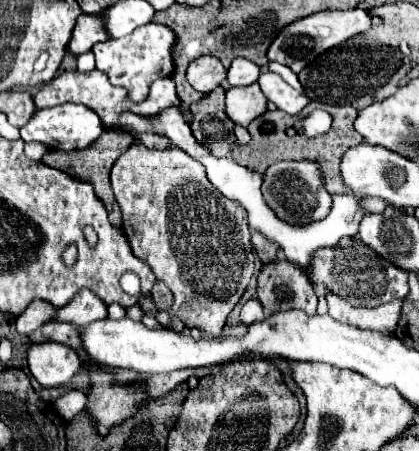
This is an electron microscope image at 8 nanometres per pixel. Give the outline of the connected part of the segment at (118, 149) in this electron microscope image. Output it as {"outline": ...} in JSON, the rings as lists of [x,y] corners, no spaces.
{"outline":[[[104,130],[100,134],[100,138],[96,142],[92,142],[88,148],[84,150],[76,150],[76,152],[60,152],[60,150],[50,150],[48,156],[42,158],[44,164],[56,168],[56,170],[62,170],[78,180],[86,180],[94,186],[94,192],[96,196],[104,202],[108,214],[110,214],[110,222],[120,228],[122,226],[122,218],[120,218],[120,208],[118,208],[118,202],[114,198],[114,192],[112,192],[112,186],[110,186],[110,170],[114,166],[114,162],[118,160],[118,156],[122,152],[128,150],[128,146],[134,142],[134,138],[128,134],[128,132],[114,132],[114,130]]]}

